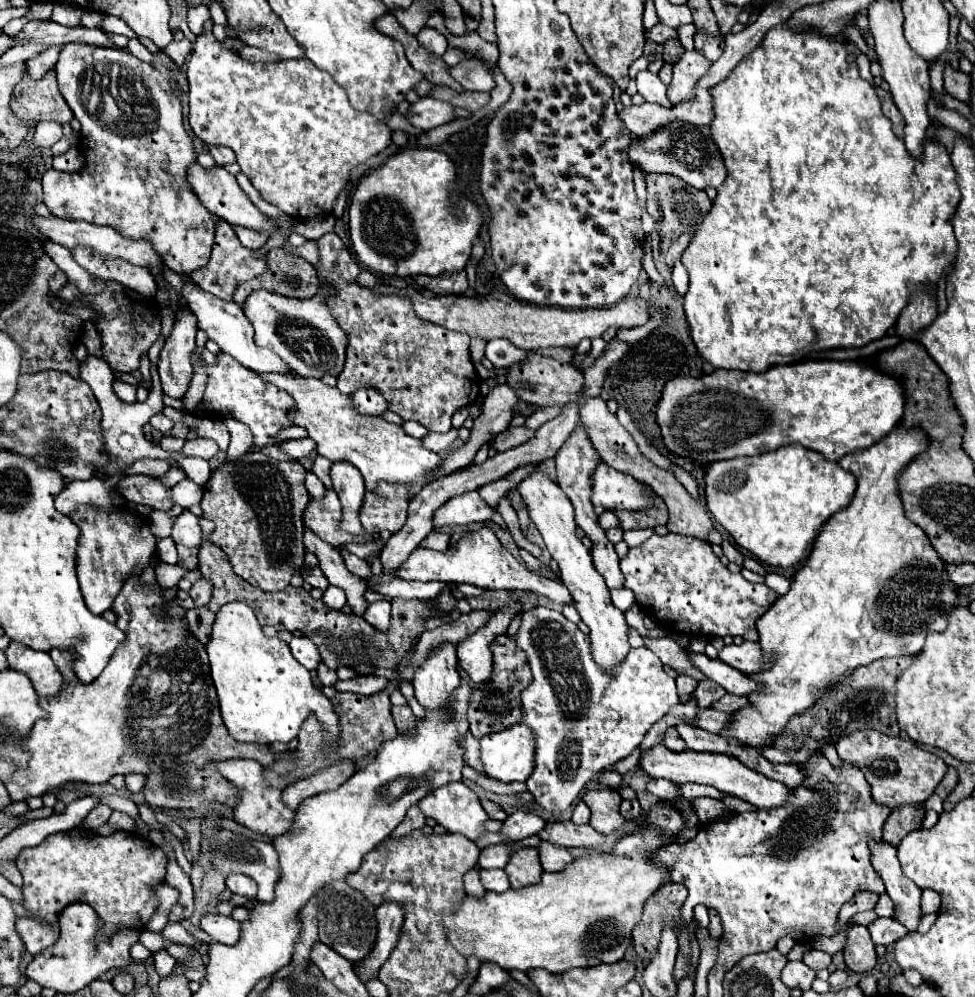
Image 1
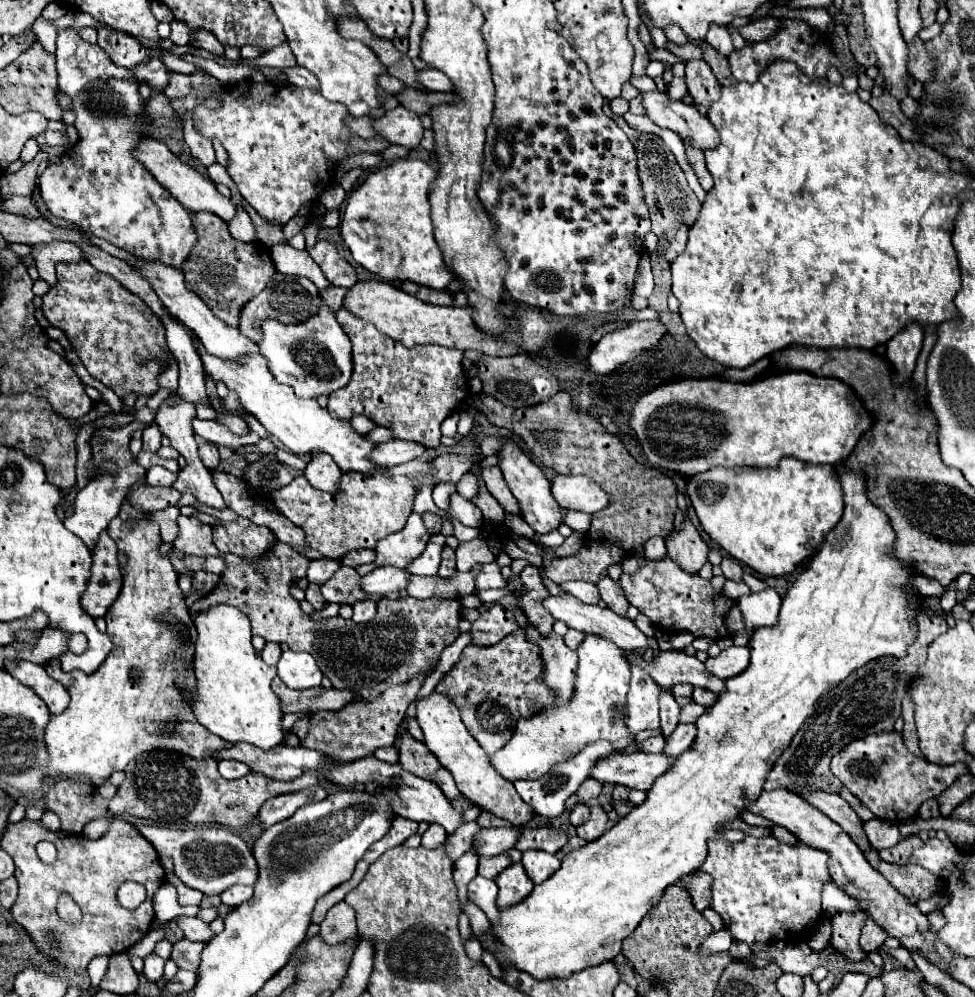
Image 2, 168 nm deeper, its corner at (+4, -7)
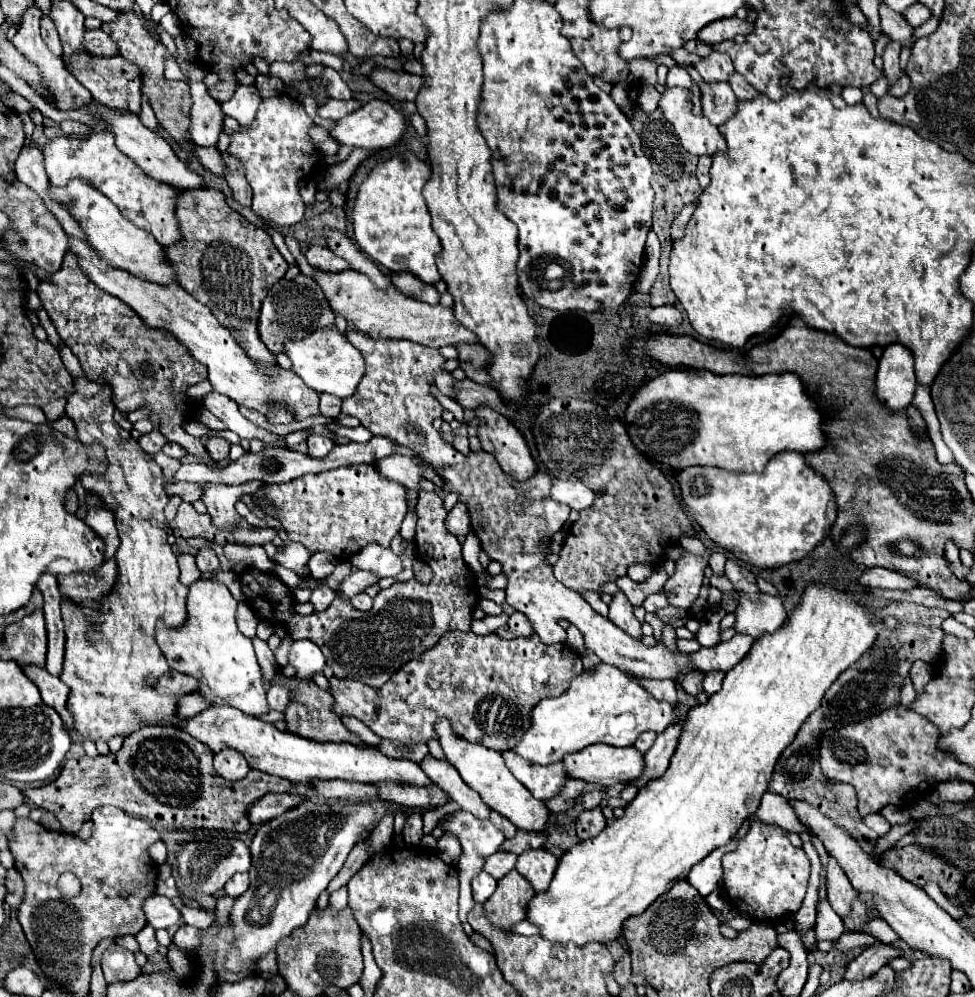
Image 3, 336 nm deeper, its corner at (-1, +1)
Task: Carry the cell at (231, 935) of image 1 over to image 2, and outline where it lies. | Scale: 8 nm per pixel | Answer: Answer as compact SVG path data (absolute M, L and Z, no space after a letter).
M180 916L176 918L176 924L182 928L182 932L186 934L186 940L190 942L202 942L208 944L216 934L210 930L210 926L206 922L202 922L200 918L188 918L188 916Z

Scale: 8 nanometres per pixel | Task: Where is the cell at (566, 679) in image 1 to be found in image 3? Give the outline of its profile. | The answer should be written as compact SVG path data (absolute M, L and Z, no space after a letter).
M505 750L503 754L505 766L511 770L511 774L537 798L537 800L547 800L549 796L555 796L561 788L563 782L567 780L563 764L549 764L541 770L541 764L527 764L517 752Z

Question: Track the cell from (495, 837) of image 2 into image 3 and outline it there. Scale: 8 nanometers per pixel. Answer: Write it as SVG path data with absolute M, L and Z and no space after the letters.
M457 810L457 812L449 812L445 816L441 816L437 820L437 826L443 830L443 834L451 834L459 840L463 852L461 852L461 858L459 858L459 864L457 864L457 870L459 870L459 882L461 882L461 896L459 896L459 920L461 922L467 922L467 912L475 906L473 902L473 896L471 896L471 880L483 870L483 864L485 860L497 852L503 844L503 834L501 830L497 830L489 820L477 820L473 814L465 812L465 810Z

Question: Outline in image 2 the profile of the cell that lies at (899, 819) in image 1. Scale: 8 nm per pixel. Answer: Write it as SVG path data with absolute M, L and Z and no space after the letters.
M912 834L912 836L906 836L904 840L900 840L892 848L878 850L878 854L880 854L882 860L886 860L890 864L904 864L904 860L908 860L908 852L912 852L912 848L920 848L920 844L922 844L920 836Z

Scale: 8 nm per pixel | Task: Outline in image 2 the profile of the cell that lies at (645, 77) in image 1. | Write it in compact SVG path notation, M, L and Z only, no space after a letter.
M658 90L640 94L646 116L660 128L674 130L682 140L690 140L700 150L710 150L720 144L720 136L714 124L706 116L700 116L694 106L688 106L684 102L672 102L668 100L666 92Z

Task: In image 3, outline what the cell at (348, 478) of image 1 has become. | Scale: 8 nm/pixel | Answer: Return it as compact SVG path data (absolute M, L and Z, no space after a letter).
M311 434L307 438L307 444L309 444L309 456L313 456L313 458L325 458L331 452L331 448L335 446L331 438L321 436L321 434Z

